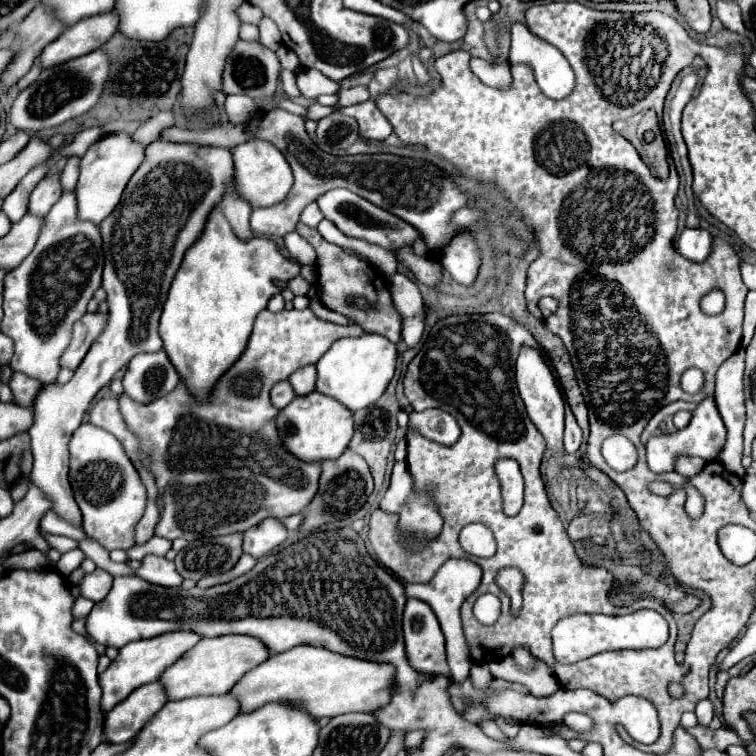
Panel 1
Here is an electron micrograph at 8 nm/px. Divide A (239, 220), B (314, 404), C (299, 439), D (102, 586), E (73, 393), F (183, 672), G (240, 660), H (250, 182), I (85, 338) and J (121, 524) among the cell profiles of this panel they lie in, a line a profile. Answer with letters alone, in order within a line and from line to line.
A
B C
D
E
F G
H
I
J

